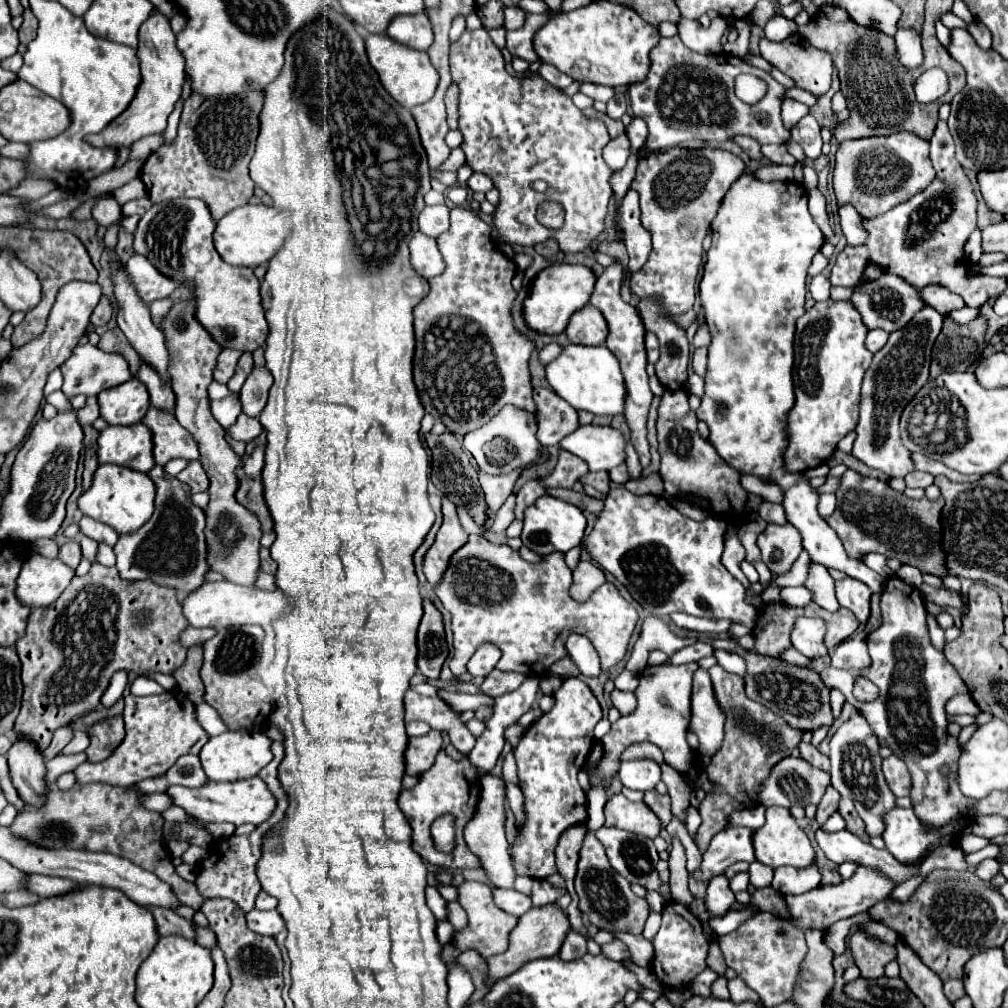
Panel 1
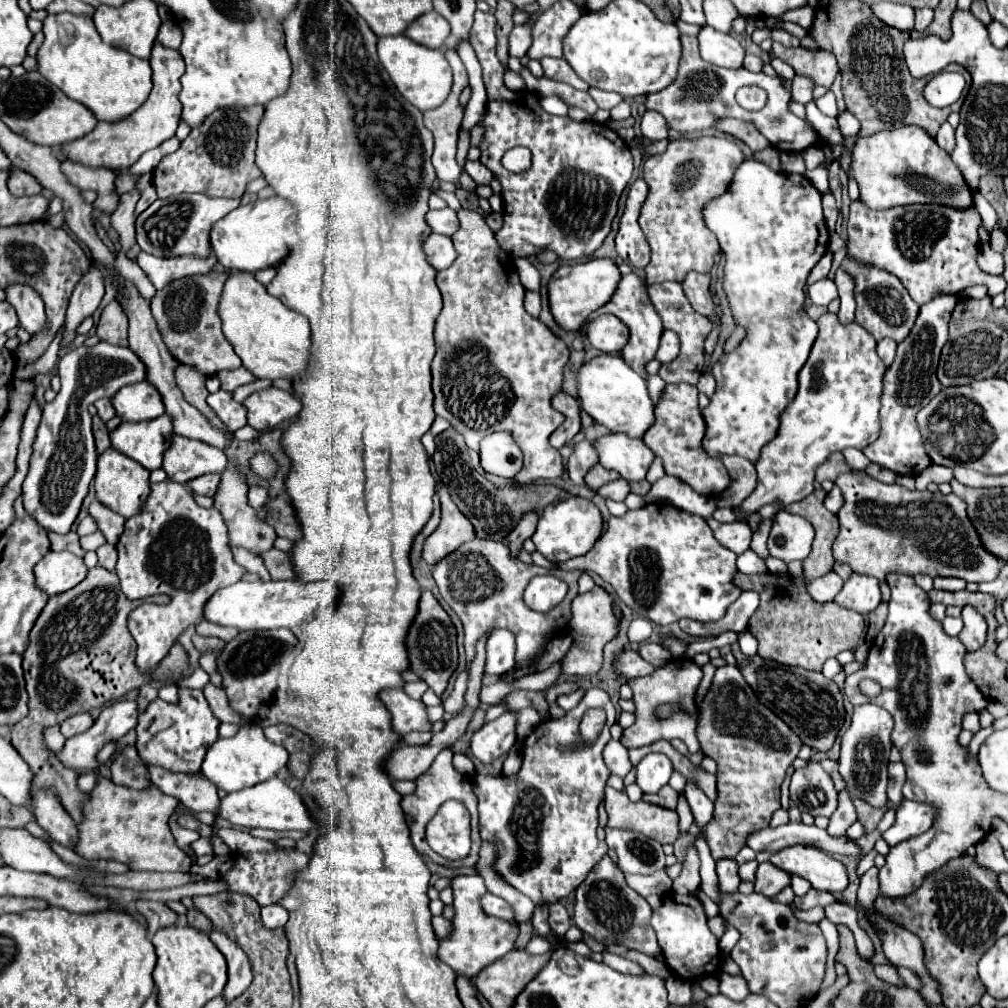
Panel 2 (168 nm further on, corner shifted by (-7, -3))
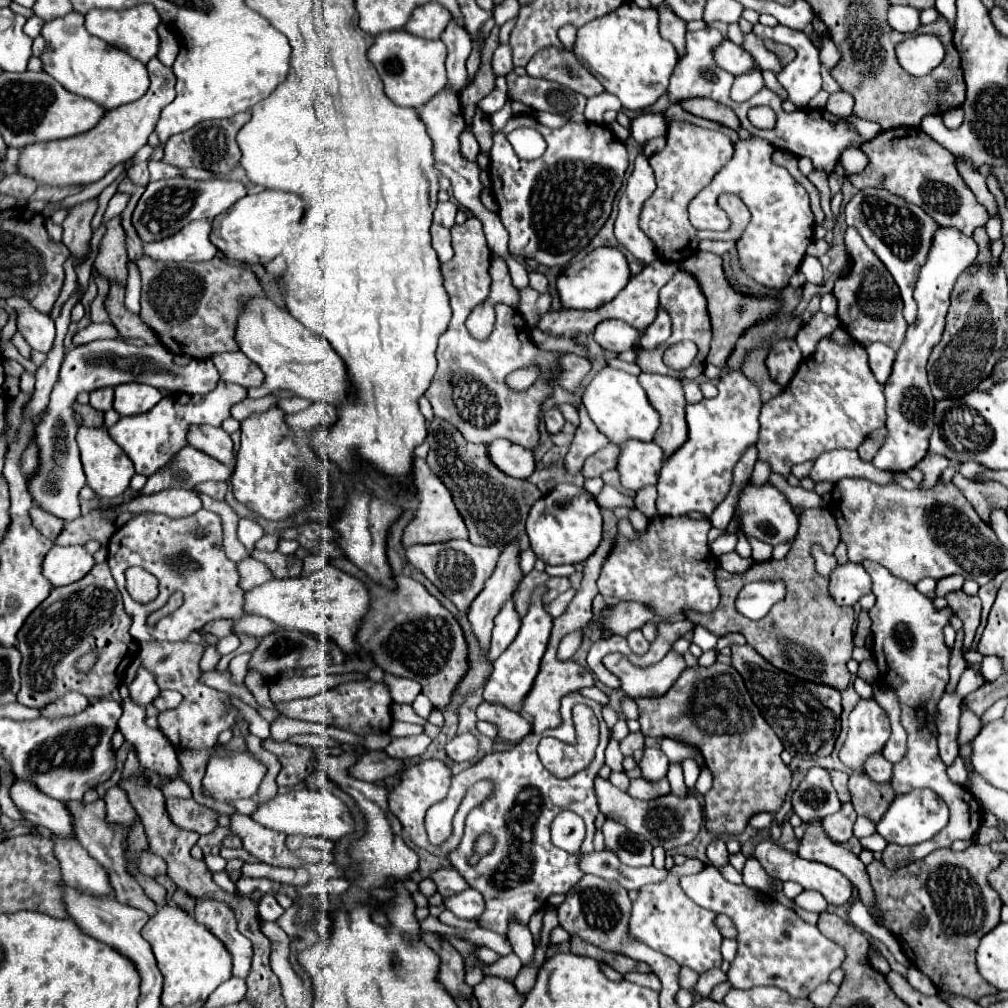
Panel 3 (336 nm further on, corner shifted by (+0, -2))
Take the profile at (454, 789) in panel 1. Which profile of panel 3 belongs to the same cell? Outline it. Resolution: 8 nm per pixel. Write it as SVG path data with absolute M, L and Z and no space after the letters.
M431 758L431 760L421 760L419 764L407 768L407 770L403 772L403 776L401 776L401 784L395 786L395 788L389 792L389 810L399 818L399 822L401 822L401 826L403 826L405 834L407 834L417 846L425 848L427 852L431 852L431 854L435 854L435 856L447 858L447 856L449 856L453 850L457 850L459 844L461 844L463 828L465 828L465 818L467 818L469 810L478 805L480 795L481 802L483 802L492 792L493 786L488 780L479 781L477 784L481 784L481 788L474 788L475 791L470 792L470 798L462 800L457 814L455 814L455 834L453 834L453 838L447 840L443 846L433 846L433 844L429 844L429 840L427 840L427 836L425 836L425 826L423 826L423 818L425 818L427 808L433 806L437 800L441 800L441 798L447 794L449 786L451 786L451 770L449 770L441 760L433 760L433 758Z

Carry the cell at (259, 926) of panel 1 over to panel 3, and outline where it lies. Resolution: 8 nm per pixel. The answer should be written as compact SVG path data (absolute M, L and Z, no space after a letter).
M265 894L265 896L259 900L257 910L259 910L259 916L261 916L263 920L267 920L267 922L275 922L275 920L285 912L271 894Z

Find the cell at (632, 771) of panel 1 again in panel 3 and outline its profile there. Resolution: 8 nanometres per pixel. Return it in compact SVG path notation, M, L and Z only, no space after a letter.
M647 748L639 762L639 768L641 768L645 780L655 782L655 780L661 780L667 776L667 764L669 764L669 760L659 748Z

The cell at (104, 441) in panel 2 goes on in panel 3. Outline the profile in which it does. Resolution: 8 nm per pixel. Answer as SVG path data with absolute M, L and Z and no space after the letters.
M76 401L73 404L73 409L81 414L83 426L87 426L87 428L99 428L99 426L103 426L103 414L99 414L95 408L91 408L91 406L79 406L79 403Z

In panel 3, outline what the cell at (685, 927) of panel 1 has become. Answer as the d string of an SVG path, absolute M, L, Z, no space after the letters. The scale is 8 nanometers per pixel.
M689 858L685 864L673 866L671 876L667 880L663 880L659 884L647 884L647 888L641 888L639 898L633 902L631 924L629 924L631 936L645 942L653 950L659 950L665 956L673 958L679 966L687 966L699 974L721 966L723 958L721 958L719 946L721 946L723 936L719 934L719 930L713 924L715 914L707 912L707 910L699 908L695 902L691 902L691 898L685 896L683 890L679 888L679 882L675 880L675 876L699 872L699 868L703 868L703 866L705 866L703 862Z

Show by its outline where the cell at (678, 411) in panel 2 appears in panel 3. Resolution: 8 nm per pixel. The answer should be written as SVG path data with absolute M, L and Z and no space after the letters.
M641 374L639 384L647 392L651 406L657 410L661 426L655 432L653 442L663 450L663 458L667 460L675 454L681 444L687 442L687 420L685 420L685 396L681 380L673 376L659 374Z

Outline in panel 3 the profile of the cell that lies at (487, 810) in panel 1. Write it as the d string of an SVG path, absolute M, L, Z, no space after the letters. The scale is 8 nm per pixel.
M511 918L507 938L513 946L513 952L523 960L523 964L527 964L535 952L535 944L533 944L533 936L529 932L529 926L521 924L517 918Z

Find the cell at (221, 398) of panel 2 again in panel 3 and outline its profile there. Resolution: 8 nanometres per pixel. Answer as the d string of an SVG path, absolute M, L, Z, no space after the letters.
M219 382L215 390L207 394L173 394L163 398L157 406L153 406L145 414L121 418L115 426L109 428L109 436L123 448L123 452L133 460L135 472L151 476L155 470L165 466L177 450L187 446L185 434L191 424L211 424L211 426L221 426L223 420L229 418L229 410L233 404L243 400L247 396L247 388L239 384L229 384L229 382Z

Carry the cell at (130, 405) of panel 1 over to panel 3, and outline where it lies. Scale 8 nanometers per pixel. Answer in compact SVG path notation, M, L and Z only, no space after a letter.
M139 382L119 384L119 386L115 386L113 408L121 416L137 416L137 414L151 410L161 398L163 396L155 386L139 384Z

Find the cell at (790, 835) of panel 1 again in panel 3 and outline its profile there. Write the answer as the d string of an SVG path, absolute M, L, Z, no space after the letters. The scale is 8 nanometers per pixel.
M761 842L757 848L755 848L755 858L761 862L761 866L775 878L775 880L793 880L793 882L799 882L805 890L817 890L825 896L825 900L829 904L835 904L835 906L841 906L841 904L847 904L851 900L851 882L835 868L831 866L825 866L821 862L811 862L811 860L805 860L801 856L797 856L795 852L787 852L785 848L773 844L773 842Z

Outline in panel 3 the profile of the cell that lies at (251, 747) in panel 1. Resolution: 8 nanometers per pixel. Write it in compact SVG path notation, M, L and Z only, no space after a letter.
M219 746L207 762L203 792L221 802L251 798L257 792L265 774L267 766L249 750L235 752Z

